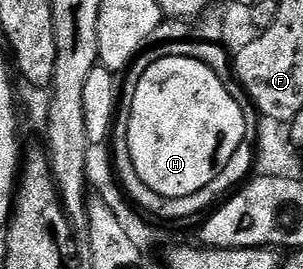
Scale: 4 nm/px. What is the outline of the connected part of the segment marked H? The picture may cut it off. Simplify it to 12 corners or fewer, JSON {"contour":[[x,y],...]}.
{"contour":[[194,58],[154,62],[128,119],[138,178],[198,194],[244,111]]}

